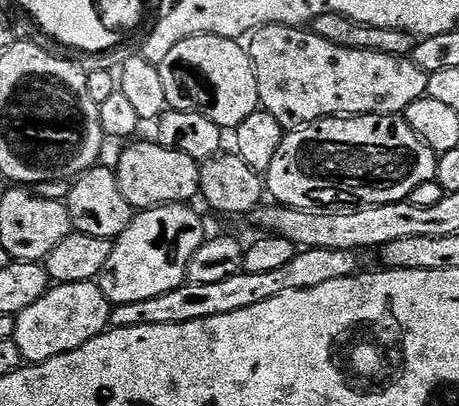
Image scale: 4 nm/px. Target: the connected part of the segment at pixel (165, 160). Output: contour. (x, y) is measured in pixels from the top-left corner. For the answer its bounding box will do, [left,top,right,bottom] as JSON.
[114,140,201,210]

